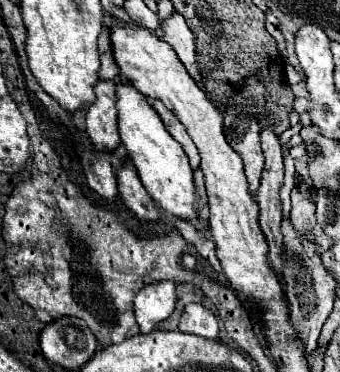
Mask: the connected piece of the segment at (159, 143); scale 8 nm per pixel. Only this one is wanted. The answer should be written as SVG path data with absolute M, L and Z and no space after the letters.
M119 79L115 93L117 93L117 101L115 101L117 103L117 131L147 193L155 199L155 203L163 211L173 213L175 217L181 217L185 221L197 223L199 217L195 213L195 207L199 203L199 195L195 193L193 171L189 167L189 159L183 153L181 145L167 133L163 121L159 119L157 111L151 107L149 99L141 95L131 85L131 81Z

